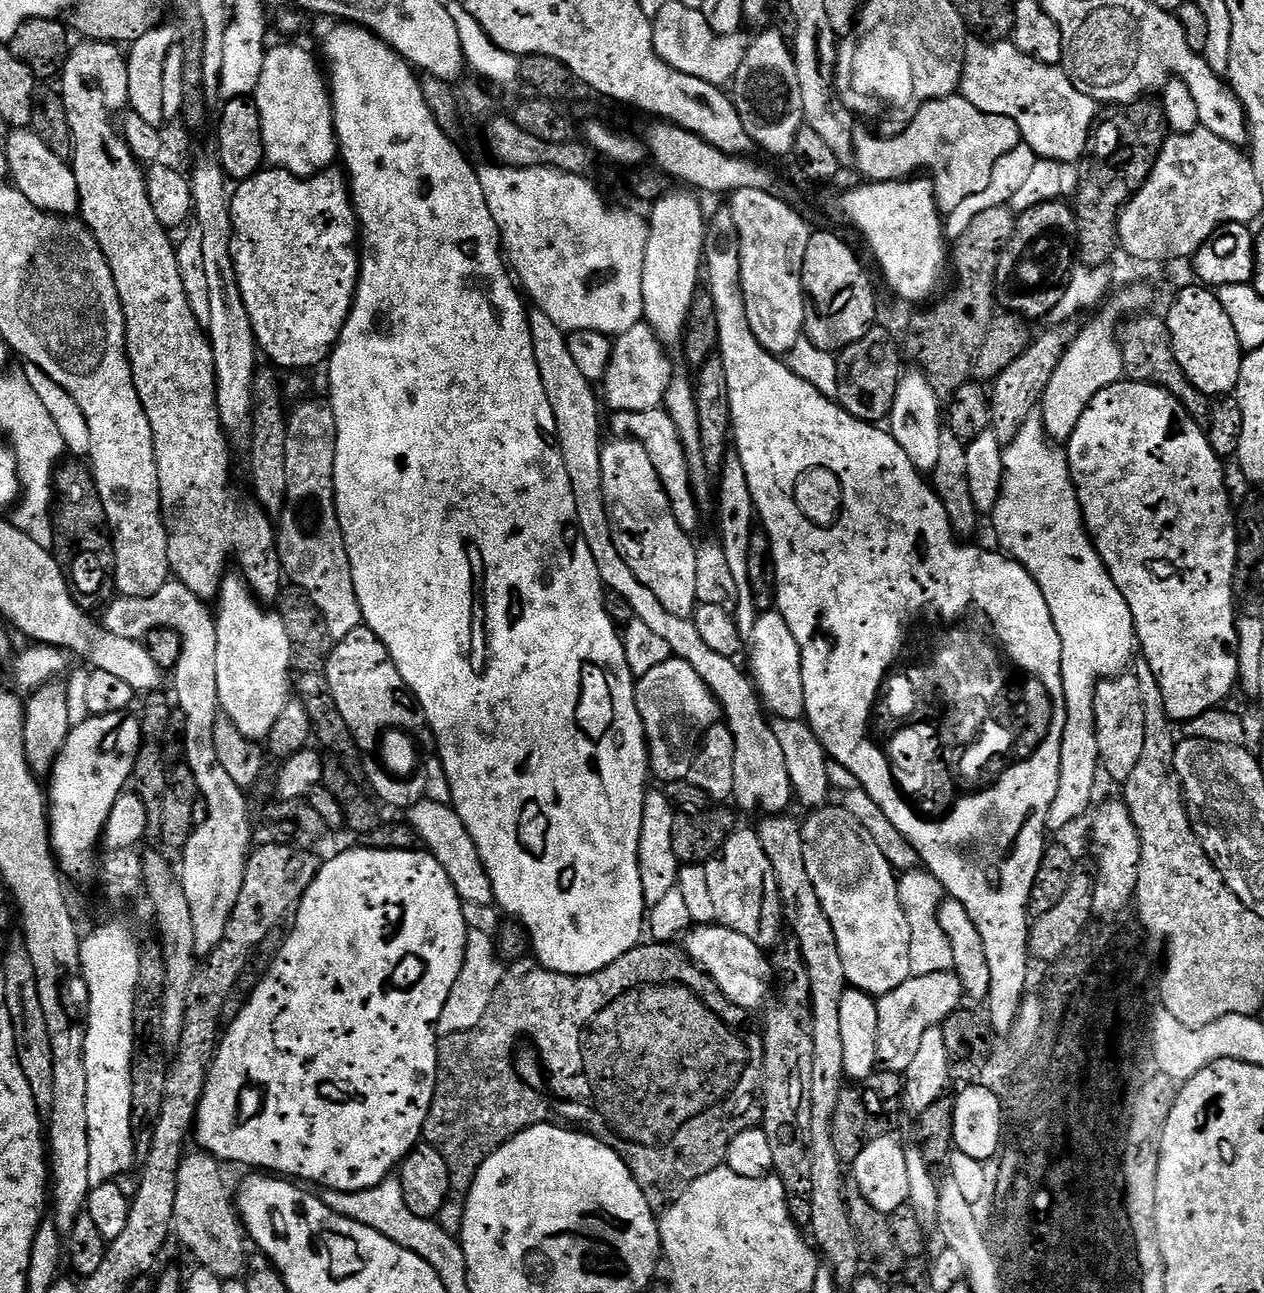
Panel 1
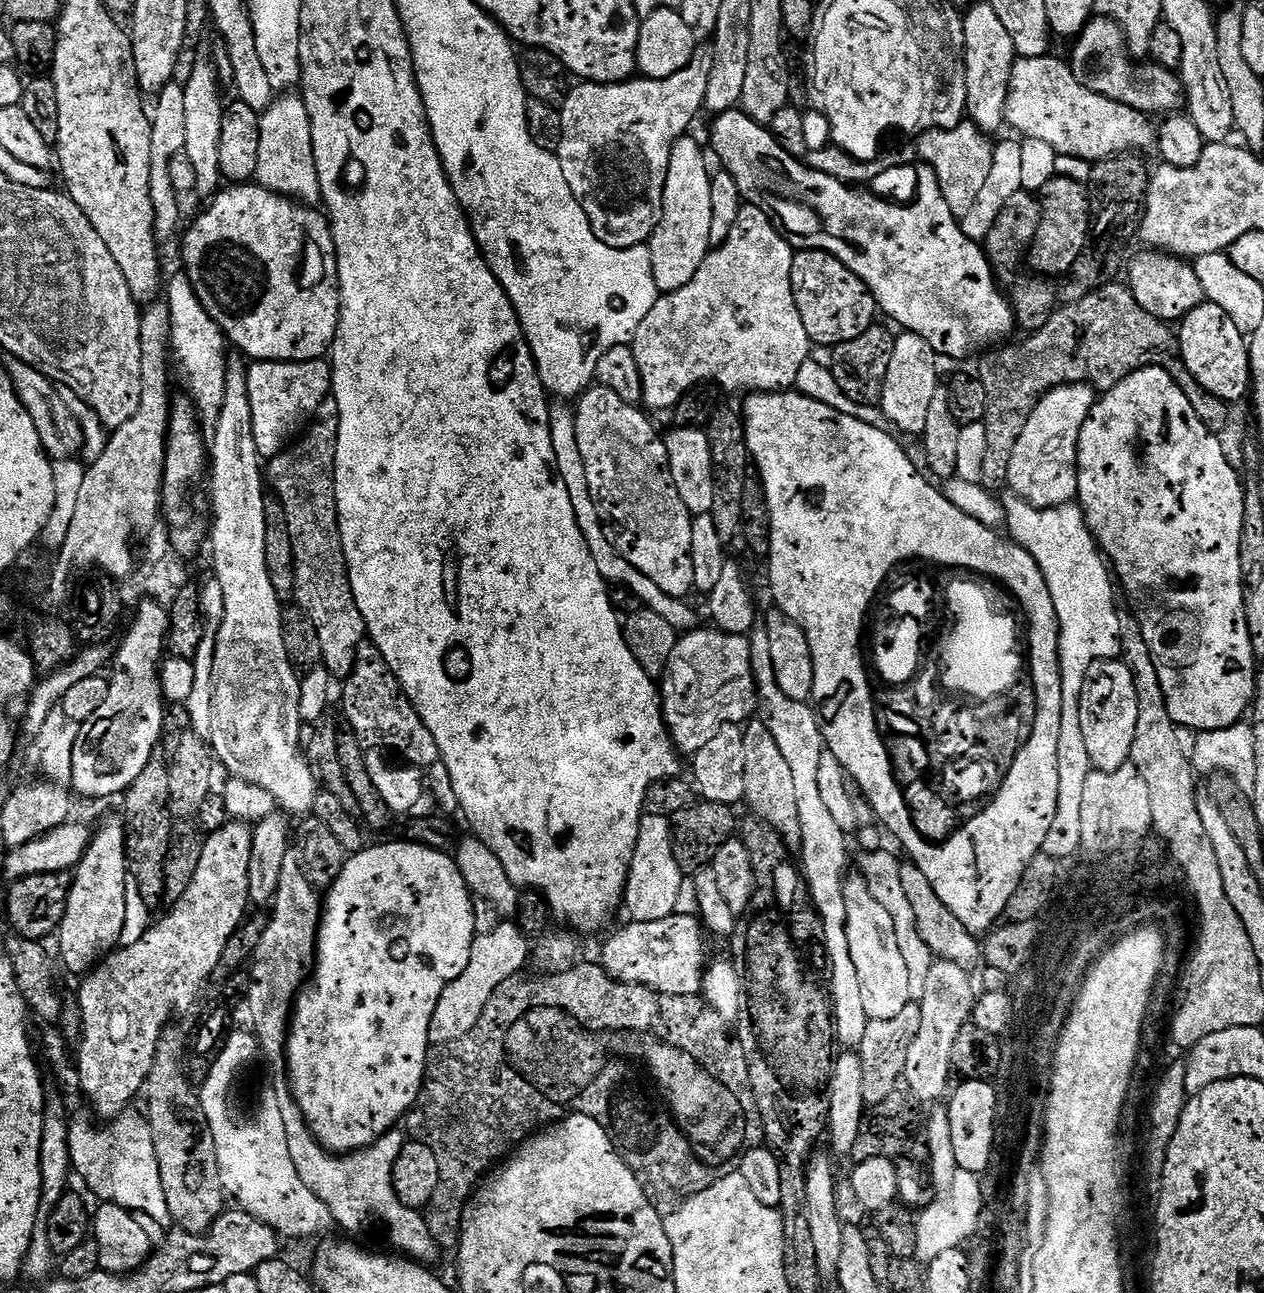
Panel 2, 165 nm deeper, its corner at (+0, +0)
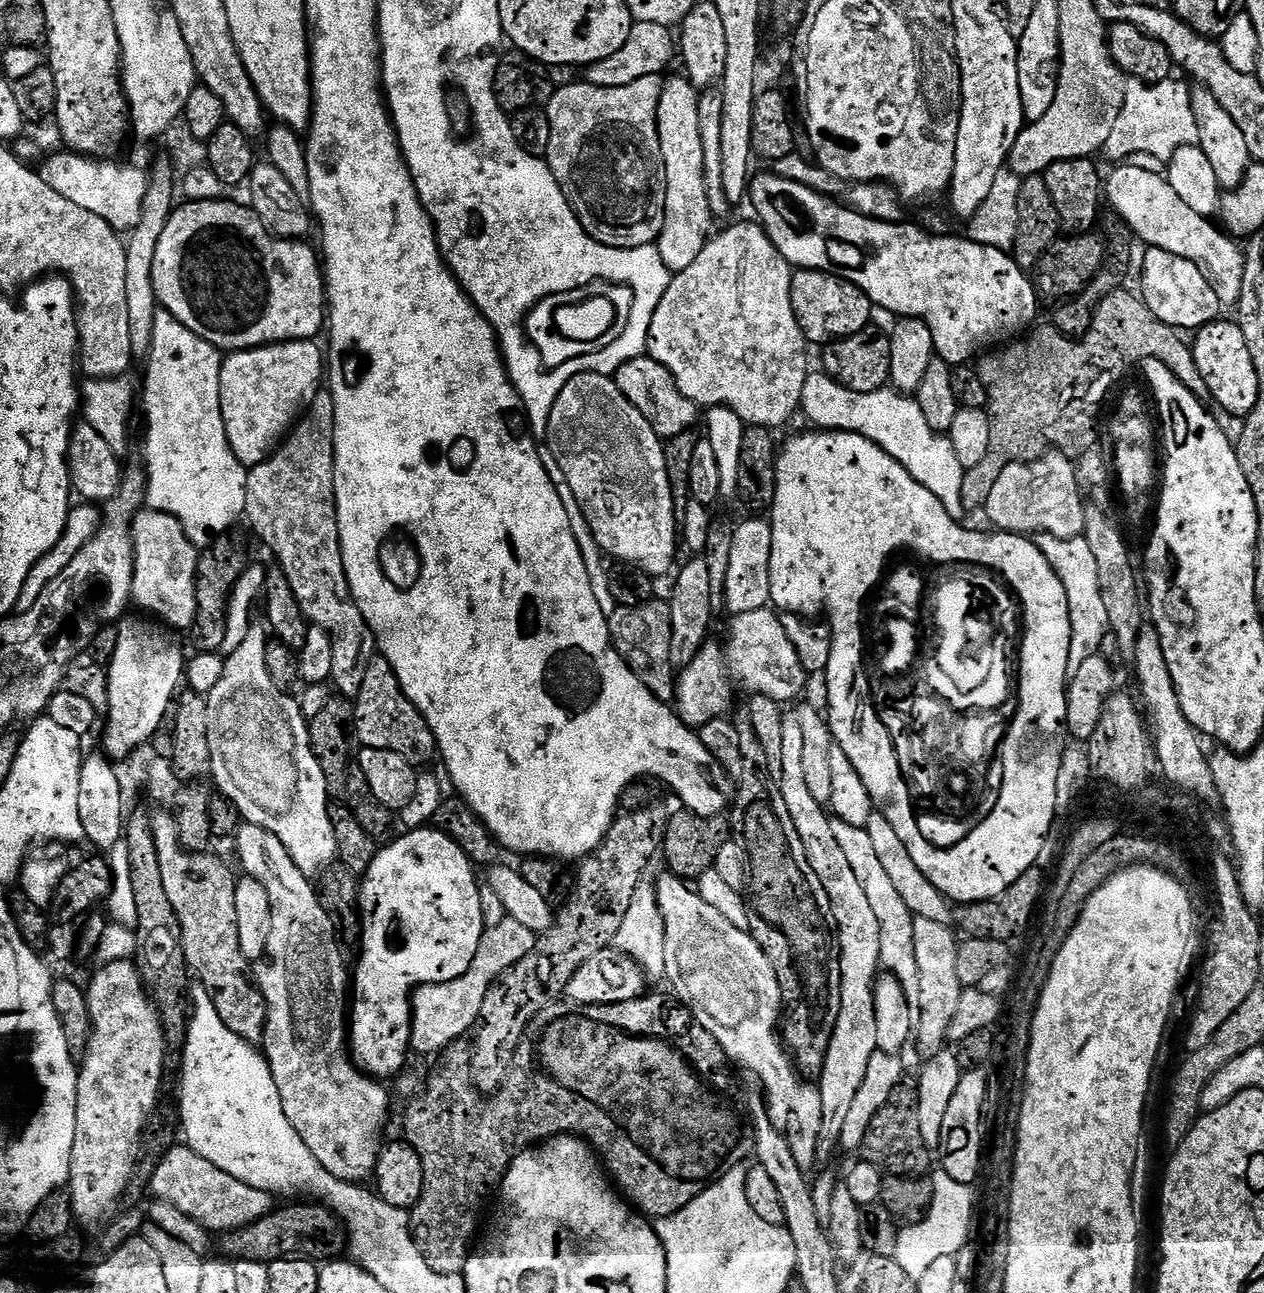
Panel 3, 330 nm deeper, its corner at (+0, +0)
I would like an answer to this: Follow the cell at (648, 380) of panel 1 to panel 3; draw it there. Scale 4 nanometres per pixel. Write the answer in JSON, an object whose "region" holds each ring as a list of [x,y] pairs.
{"region":[[[751,223],[732,224],[725,232],[717,231],[709,239],[707,246],[702,250],[702,254],[698,254],[698,258],[694,258],[694,263],[686,266],[686,270],[673,275],[666,294],[662,294],[662,302],[658,302],[658,310],[654,310],[654,318],[650,322],[650,330],[648,331],[646,352],[653,360],[666,366],[666,370],[670,370],[678,390],[682,390],[682,394],[686,394],[686,398],[693,400],[697,406],[703,406],[705,409],[729,408],[734,410],[734,414],[738,414],[738,418],[744,420],[745,425],[757,424],[769,430],[777,430],[776,428],[782,427],[795,412],[797,415],[800,408],[802,386],[806,386],[806,378],[810,374],[810,367],[808,368],[810,344],[809,341],[805,340],[804,332],[798,326],[798,318],[794,314],[794,306],[790,298],[794,269],[792,265],[786,262],[786,258],[782,258],[782,254],[778,254],[774,242],[770,242],[770,238],[765,234],[763,227],[759,223]]]}

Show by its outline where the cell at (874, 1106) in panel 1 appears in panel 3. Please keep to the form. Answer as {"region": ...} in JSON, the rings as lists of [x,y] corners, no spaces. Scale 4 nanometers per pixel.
{"region":[[[905,1078],[894,1086],[890,1099],[878,1114],[874,1114],[874,1122],[866,1130],[866,1138],[858,1149],[863,1163],[873,1164],[881,1172],[890,1176],[923,1177],[924,1172],[934,1164],[933,1153],[922,1140],[921,1126],[918,1123],[919,1086],[912,1078]]]}

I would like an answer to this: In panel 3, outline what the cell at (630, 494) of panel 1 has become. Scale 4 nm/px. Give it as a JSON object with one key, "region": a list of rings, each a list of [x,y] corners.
{"region":[[[580,372],[574,378],[570,378],[570,382],[566,382],[566,386],[562,386],[562,394],[558,394],[558,402],[554,402],[554,410],[550,410],[546,443],[548,443],[550,451],[556,452],[556,464],[560,467],[560,472],[564,475],[565,482],[568,483],[565,484],[567,491],[574,494],[578,506],[584,511],[586,522],[592,528],[594,538],[600,543],[601,549],[609,557],[616,556],[612,558],[626,564],[636,564],[653,578],[664,576],[668,571],[671,573],[677,567],[678,523],[675,520],[674,498],[671,496],[670,478],[667,477],[666,454],[664,453],[665,441],[656,433],[651,422],[632,405],[630,398],[626,398],[626,394],[622,394],[622,390],[618,390],[615,379],[611,375],[602,372]]]}

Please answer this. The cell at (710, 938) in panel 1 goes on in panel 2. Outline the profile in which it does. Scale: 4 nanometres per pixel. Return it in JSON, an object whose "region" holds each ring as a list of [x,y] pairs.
{"region":[[[662,916],[658,922],[638,922],[637,924],[625,923],[625,928],[620,928],[608,941],[604,944],[604,960],[602,966],[613,976],[615,980],[622,981],[623,984],[641,984],[647,988],[653,988],[655,992],[662,993],[663,996],[683,996],[685,998],[696,998],[701,995],[704,987],[704,974],[706,971],[706,959],[704,960],[704,936],[705,929],[702,927],[701,921],[694,916]]]}

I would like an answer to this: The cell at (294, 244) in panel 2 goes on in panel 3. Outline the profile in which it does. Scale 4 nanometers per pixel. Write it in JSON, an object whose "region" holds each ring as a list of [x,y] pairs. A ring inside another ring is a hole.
{"region":[[[231,199],[222,200],[189,200],[181,203],[173,211],[172,217],[166,222],[166,230],[162,230],[162,238],[159,239],[158,251],[154,256],[154,290],[159,307],[163,311],[174,314],[182,326],[194,330],[206,342],[210,342],[215,348],[227,350],[229,353],[242,352],[245,348],[262,348],[266,344],[282,344],[285,340],[312,340],[326,324],[326,285],[324,282],[324,270],[321,257],[311,248],[304,244],[300,238],[281,238],[273,236],[264,226],[264,221],[256,215],[251,207],[243,208],[240,204],[231,204]],[[232,244],[240,248],[243,244],[249,244],[260,255],[260,268],[240,268],[237,272],[228,272],[232,268]]]}

